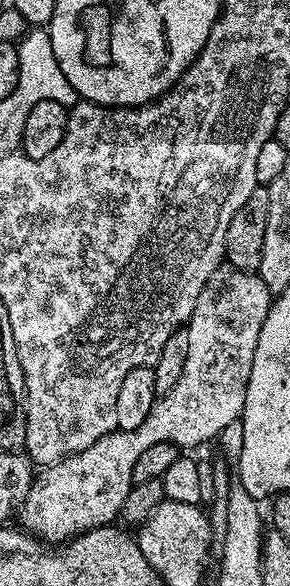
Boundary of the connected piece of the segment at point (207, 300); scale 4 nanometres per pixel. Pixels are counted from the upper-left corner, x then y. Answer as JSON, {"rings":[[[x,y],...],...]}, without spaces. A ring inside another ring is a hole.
{"rings":[[[222,263],[215,275],[207,279],[207,287],[203,287],[203,295],[199,295],[199,303],[195,303],[195,311],[189,316],[187,363],[183,363],[183,375],[179,375],[179,383],[175,383],[175,387],[171,387],[169,393],[158,396],[147,419],[143,419],[139,427],[131,431],[114,431],[103,435],[103,439],[91,443],[91,447],[71,453],[53,465],[44,466],[34,476],[25,501],[19,508],[22,523],[35,536],[42,537],[45,541],[61,541],[60,543],[69,543],[82,534],[90,533],[92,529],[113,525],[121,517],[123,503],[133,490],[132,471],[135,469],[135,463],[147,447],[157,443],[196,447],[217,439],[228,424],[240,418],[245,406],[255,347],[259,343],[259,331],[263,331],[263,321],[267,319],[270,304],[269,288],[260,275],[248,269],[237,269],[234,265]]]}

